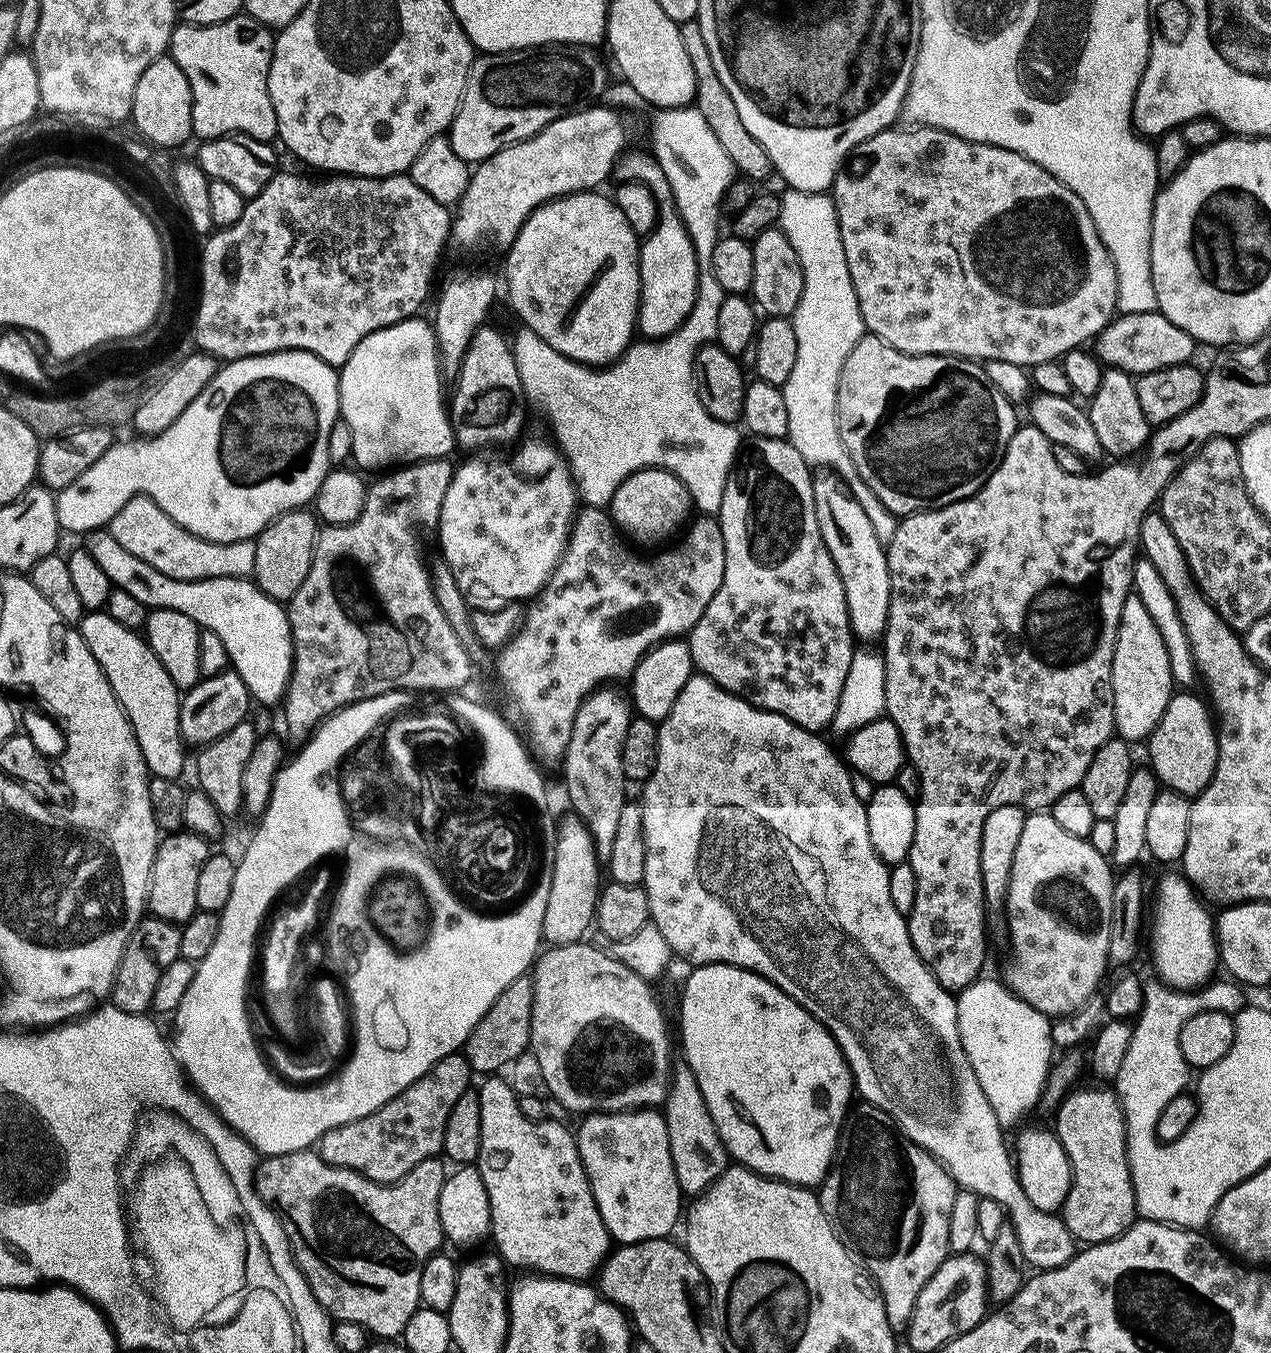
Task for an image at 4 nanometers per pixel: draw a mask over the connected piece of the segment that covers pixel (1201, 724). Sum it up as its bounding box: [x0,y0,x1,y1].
[1150,695,1220,798]

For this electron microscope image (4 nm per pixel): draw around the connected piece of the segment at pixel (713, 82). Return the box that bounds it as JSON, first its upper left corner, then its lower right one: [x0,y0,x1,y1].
[682,22,773,172]

